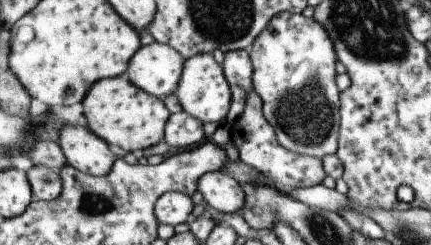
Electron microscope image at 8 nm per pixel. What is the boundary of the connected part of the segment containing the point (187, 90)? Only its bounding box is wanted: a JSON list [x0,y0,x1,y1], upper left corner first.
[175,54,233,125]

